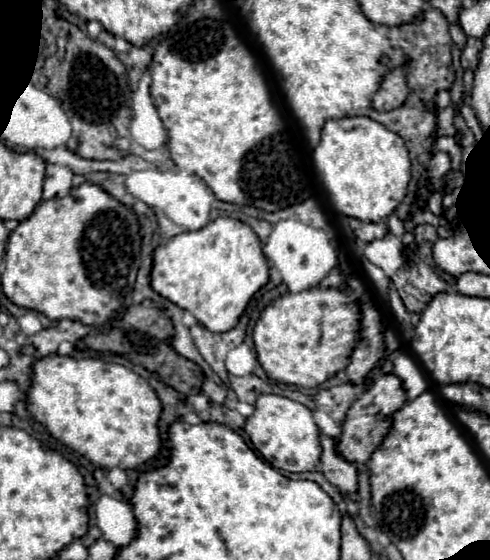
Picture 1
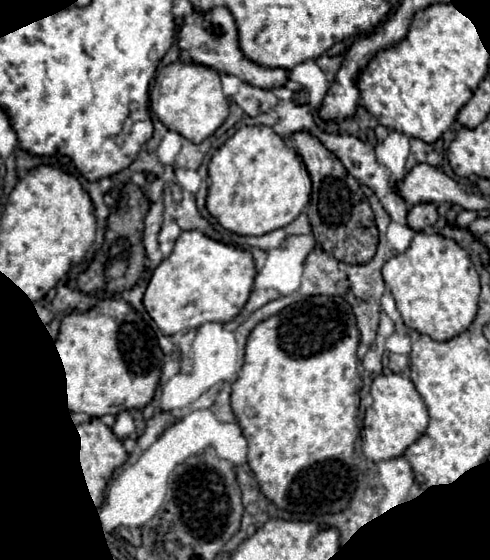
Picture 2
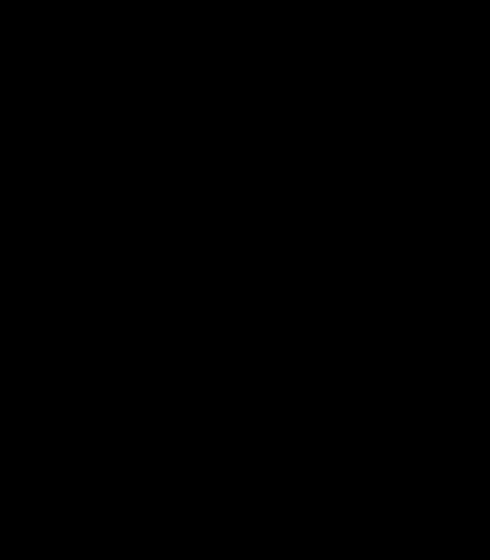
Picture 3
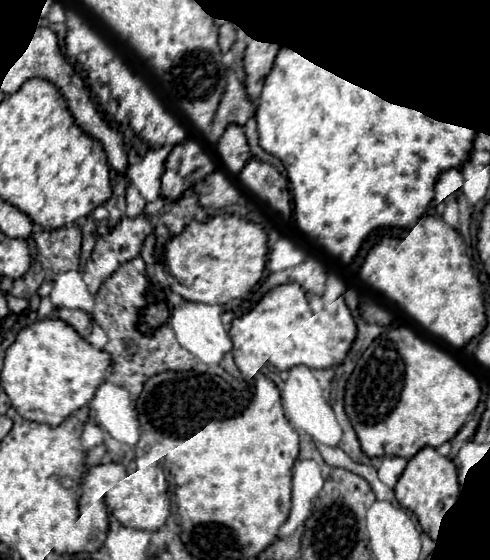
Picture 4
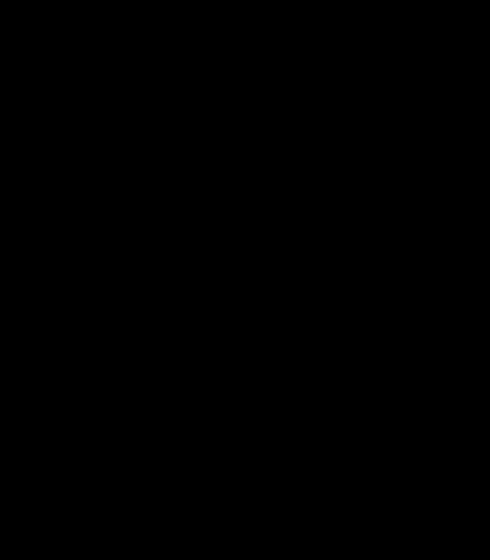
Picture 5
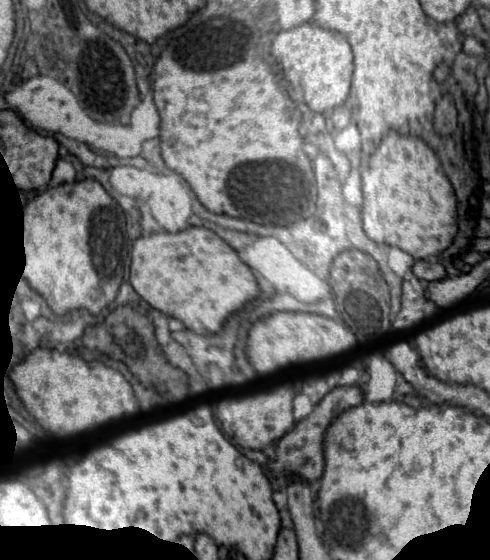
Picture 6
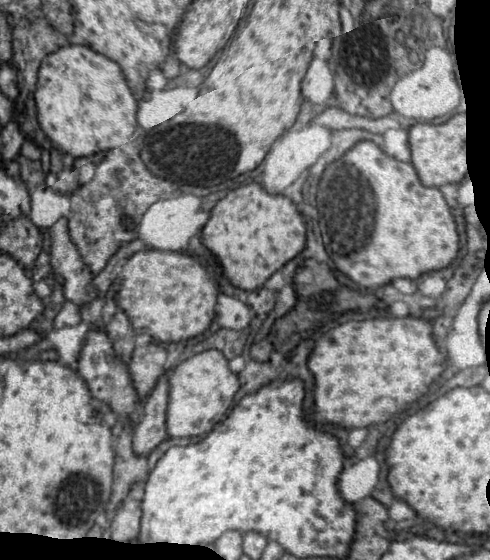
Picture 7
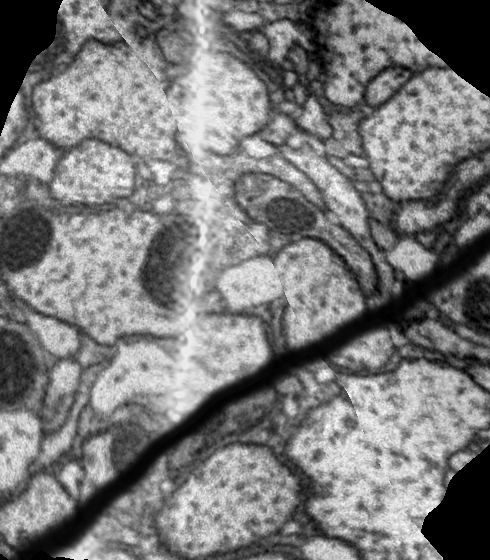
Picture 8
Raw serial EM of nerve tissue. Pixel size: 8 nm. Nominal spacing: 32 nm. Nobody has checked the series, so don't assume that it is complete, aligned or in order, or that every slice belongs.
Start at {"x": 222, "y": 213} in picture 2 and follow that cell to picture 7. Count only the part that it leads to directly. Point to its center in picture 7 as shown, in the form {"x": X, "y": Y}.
{"x": 169, "y": 296}

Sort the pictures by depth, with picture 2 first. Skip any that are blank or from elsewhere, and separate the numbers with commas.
2, 6, 8, 1, 4, 7

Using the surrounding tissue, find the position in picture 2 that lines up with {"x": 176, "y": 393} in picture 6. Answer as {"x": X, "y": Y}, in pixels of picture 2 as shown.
{"x": 134, "y": 192}

